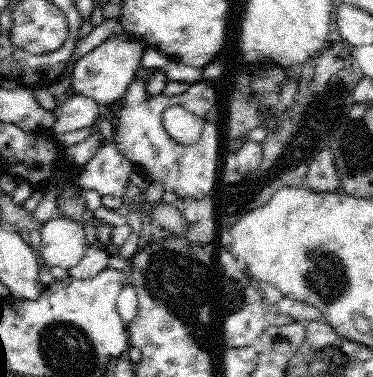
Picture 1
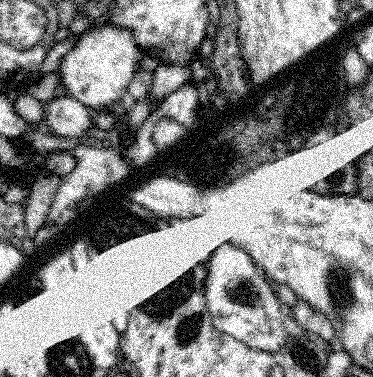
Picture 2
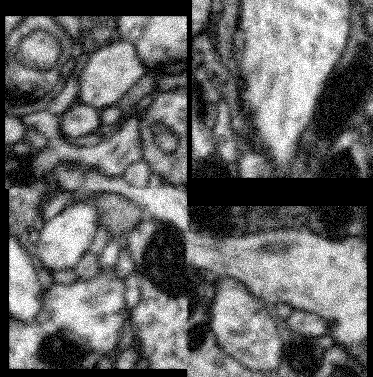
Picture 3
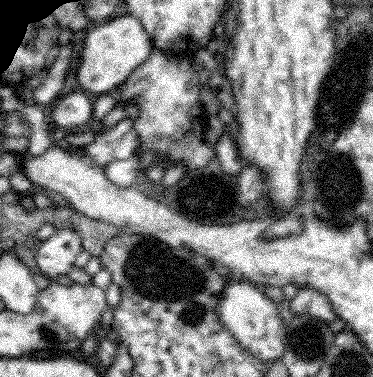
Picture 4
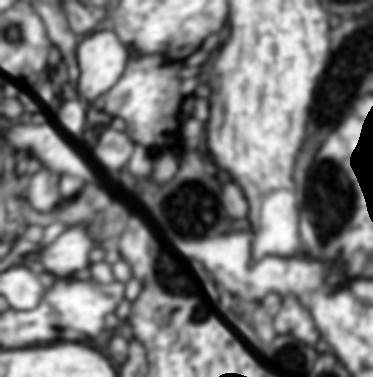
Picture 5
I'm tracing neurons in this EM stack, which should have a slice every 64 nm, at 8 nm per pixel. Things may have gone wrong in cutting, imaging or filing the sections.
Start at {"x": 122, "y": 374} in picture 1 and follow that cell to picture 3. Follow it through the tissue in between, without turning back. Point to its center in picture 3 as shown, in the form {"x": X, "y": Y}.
{"x": 128, "y": 359}

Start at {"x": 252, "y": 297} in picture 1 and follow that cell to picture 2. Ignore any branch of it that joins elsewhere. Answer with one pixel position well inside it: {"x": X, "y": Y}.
{"x": 243, "y": 303}

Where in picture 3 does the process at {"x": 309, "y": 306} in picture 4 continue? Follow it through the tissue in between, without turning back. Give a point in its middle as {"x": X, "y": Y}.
{"x": 302, "y": 323}

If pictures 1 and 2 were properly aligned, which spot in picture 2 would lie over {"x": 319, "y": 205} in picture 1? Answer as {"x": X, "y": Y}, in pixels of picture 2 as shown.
{"x": 329, "y": 200}

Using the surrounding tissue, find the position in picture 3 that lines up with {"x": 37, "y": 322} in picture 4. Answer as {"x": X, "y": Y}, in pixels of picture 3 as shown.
{"x": 43, "y": 336}

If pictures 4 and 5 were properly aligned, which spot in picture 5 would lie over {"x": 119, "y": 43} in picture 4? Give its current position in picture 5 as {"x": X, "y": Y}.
{"x": 100, "y": 57}

